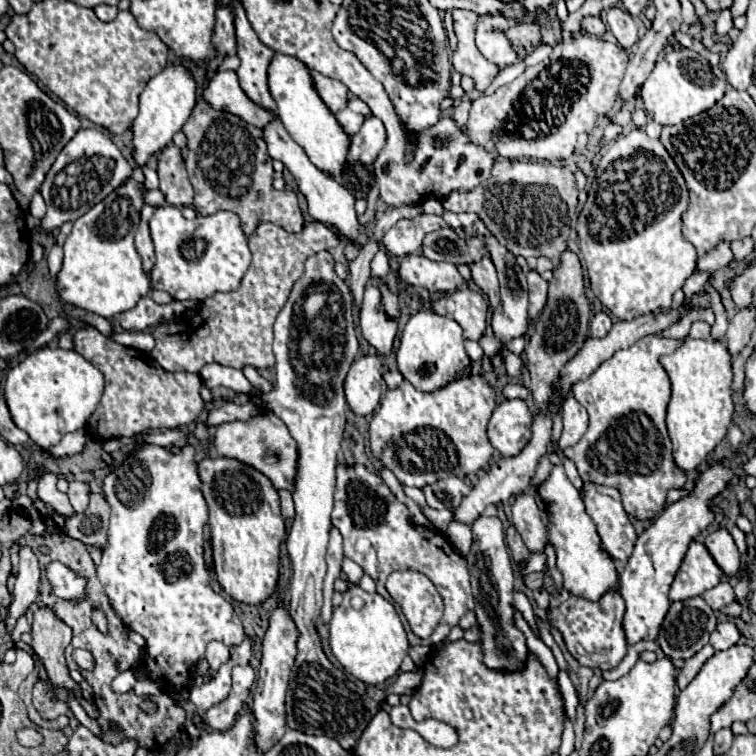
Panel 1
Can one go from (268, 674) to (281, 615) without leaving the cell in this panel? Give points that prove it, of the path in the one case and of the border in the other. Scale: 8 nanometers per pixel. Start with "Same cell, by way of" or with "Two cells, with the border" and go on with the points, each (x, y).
Same cell, by way of (269, 645)

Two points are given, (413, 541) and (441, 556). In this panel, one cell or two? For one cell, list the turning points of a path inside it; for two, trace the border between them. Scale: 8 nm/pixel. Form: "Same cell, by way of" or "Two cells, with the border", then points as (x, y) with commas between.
Same cell, by way of (425, 551)

